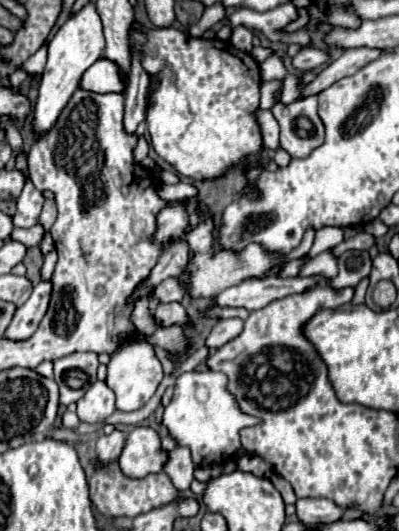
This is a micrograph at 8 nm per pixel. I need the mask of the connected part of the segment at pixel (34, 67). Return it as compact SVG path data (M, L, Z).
M46 47L38 49L28 61L20 65L20 69L24 69L28 75L40 75L44 71L44 65L46 65Z

